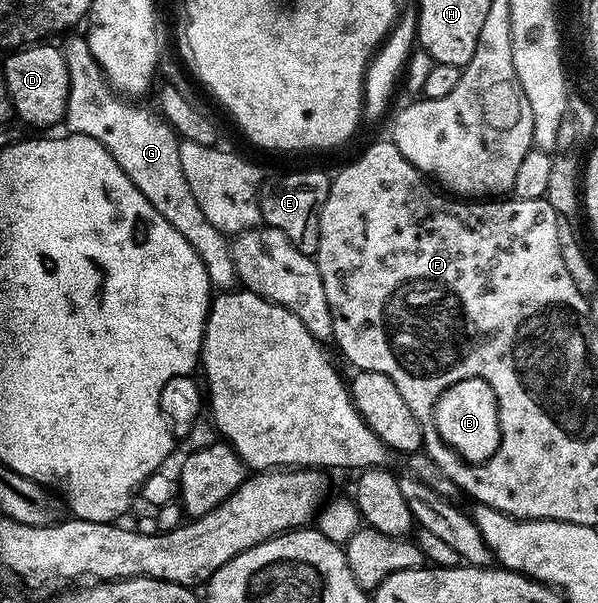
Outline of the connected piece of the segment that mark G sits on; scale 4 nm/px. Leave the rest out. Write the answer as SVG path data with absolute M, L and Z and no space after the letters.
M85 36L70 38L61 47L64 60L68 64L68 108L64 119L65 129L72 134L88 136L100 144L124 168L128 180L140 188L150 204L190 244L204 262L211 285L218 290L231 289L237 283L235 264L227 235L208 223L208 218L196 203L188 180L184 177L184 167L180 165L180 138L173 127L157 109L149 110L138 100L123 96L110 85L104 76L92 48L88 48Z

